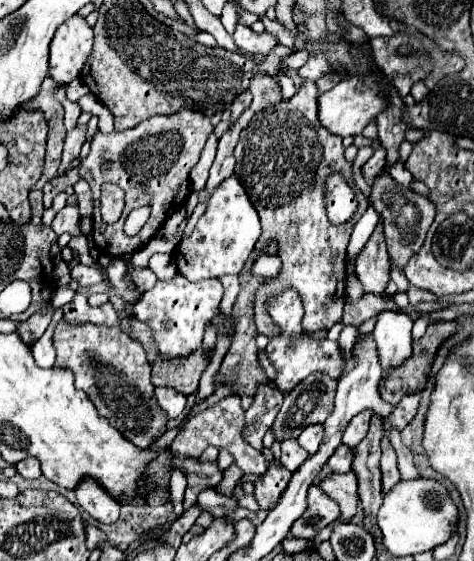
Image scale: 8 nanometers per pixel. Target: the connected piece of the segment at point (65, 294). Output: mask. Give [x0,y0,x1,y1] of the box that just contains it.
[52,286,74,308]

